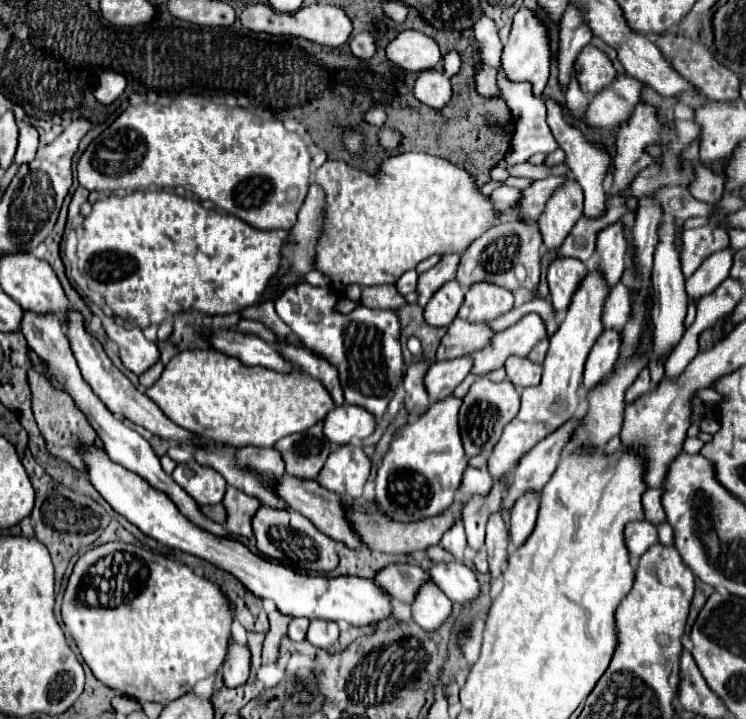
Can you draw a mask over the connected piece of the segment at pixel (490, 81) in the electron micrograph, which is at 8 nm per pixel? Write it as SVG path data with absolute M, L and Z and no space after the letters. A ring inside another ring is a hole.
M483 62L483 66L479 66L479 74L475 76L477 92L481 96L491 96L491 94L499 96L499 88L495 86L495 78L497 78L495 70L491 70L491 66L485 66L485 62Z

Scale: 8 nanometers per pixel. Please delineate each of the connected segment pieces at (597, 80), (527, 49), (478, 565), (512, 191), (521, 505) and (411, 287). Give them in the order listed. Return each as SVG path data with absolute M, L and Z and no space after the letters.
M591 44L585 46L577 56L575 70L577 70L577 80L581 84L581 90L587 96L595 94L595 90L607 86L615 78L615 68L609 56Z
M521 6L517 10L517 14L513 16L513 28L511 28L509 40L505 42L505 48L503 48L503 68L505 68L507 78L511 78L511 80L533 82L535 94L541 94L545 84L547 84L547 80L549 80L549 70L551 70L549 28L527 6Z
M481 548L474 558L474 567L475 570L480 573L488 573L489 563L488 563L488 555L485 548Z
M499 186L497 190L493 190L491 194L493 202L497 202L497 206L513 206L513 210L519 206L517 202L521 200L521 190L519 188L513 188L513 186Z
M527 490L511 508L511 538L517 546L521 546L533 532L537 510L539 510L539 494L533 490Z
M410 270L404 273L401 278L395 283L397 286L398 292L406 296L407 294L415 291L417 280L418 280L418 273L416 270Z

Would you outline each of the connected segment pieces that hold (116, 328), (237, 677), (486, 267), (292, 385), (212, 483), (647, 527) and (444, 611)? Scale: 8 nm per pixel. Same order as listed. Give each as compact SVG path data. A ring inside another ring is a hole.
M107 316L103 318L107 336L119 344L119 356L121 356L125 368L129 368L131 372L135 372L139 376L159 360L159 350L155 343L157 345L157 331L160 324L151 324L147 328L141 329L132 322L130 323L135 328L123 328L113 318L107 318Z
M231 636L229 648L227 648L227 660L223 662L223 678L225 686L237 688L243 686L249 678L249 666L251 666L251 652L249 646L237 644L235 638Z
M511 220L511 222L501 222L495 228L487 230L487 234L483 234L481 238L477 238L463 254L457 266L457 282L461 284L461 288L469 288L471 284L477 282L491 282L509 290L521 288L525 286L527 290L535 292L537 284L539 284L539 248L541 248L543 240L541 240L541 232L537 228L537 224L525 224L519 220ZM523 264L523 268L527 270L527 278L525 284L515 280L515 266Z
M187 350L187 352L181 352L177 354L163 370L161 378L147 390L147 396L161 408L161 412L173 420L177 426L193 432L193 434L199 434L199 438L205 438L205 440L215 440L215 442L233 442L233 446L273 446L279 438L287 436L287 434L295 434L295 432L303 432L307 428L311 428L313 424L321 422L327 412L331 412L335 408L335 402L331 398L331 394L325 390L325 386L321 386L319 380L311 378L309 374L305 372L291 372L291 374L281 374L281 372L275 372L275 370L269 370L269 368L263 368L263 366L245 366L241 364L235 356L227 356L227 354L221 354L219 350Z
M187 460L183 464L177 464L171 476L201 506L219 504L223 500L227 482L223 482L223 476L215 474L215 470L207 470L205 466Z
M647 520L631 522L631 526L627 526L625 530L625 538L627 538L627 548L631 550L631 562L635 566L639 556L645 554L653 544L657 544L657 528Z
M427 582L427 586L419 590L419 598L415 598L411 610L413 610L413 620L421 628L437 630L451 616L453 602L433 582Z

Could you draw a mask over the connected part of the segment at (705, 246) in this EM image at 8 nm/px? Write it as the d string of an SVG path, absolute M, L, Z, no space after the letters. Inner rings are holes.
M709 222L701 228L683 230L681 234L683 250L681 250L681 268L685 276L691 276L705 258L709 258L713 252L719 252L721 248L729 246L729 238L725 232L721 232L721 226Z

